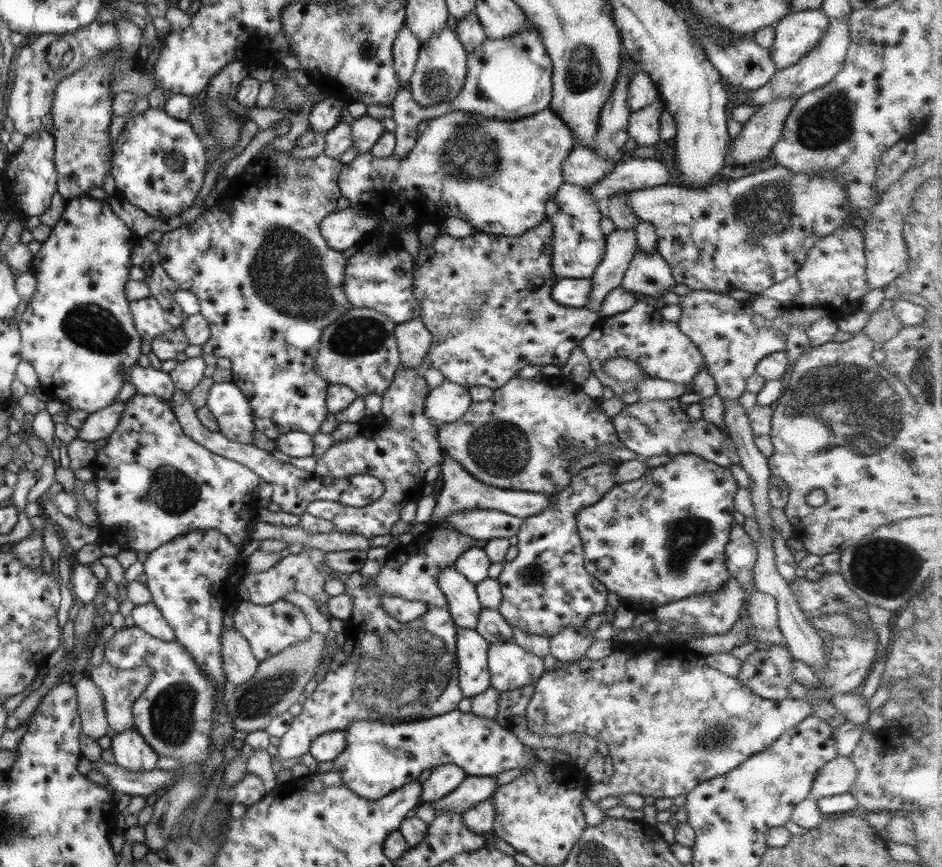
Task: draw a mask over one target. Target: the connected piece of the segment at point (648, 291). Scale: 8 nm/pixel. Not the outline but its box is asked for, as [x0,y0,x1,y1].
[620,248,674,304]

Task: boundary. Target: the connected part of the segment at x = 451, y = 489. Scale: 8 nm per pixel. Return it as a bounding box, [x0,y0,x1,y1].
[430,450,548,524]

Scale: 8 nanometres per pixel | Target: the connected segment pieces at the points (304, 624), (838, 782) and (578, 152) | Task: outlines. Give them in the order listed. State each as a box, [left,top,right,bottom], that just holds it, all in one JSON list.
[[232,599,312,662],[809,755,856,800],[560,143,614,189]]

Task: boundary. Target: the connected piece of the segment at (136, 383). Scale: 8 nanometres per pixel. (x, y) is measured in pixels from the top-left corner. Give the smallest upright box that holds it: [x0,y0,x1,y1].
[124,366,175,403]

